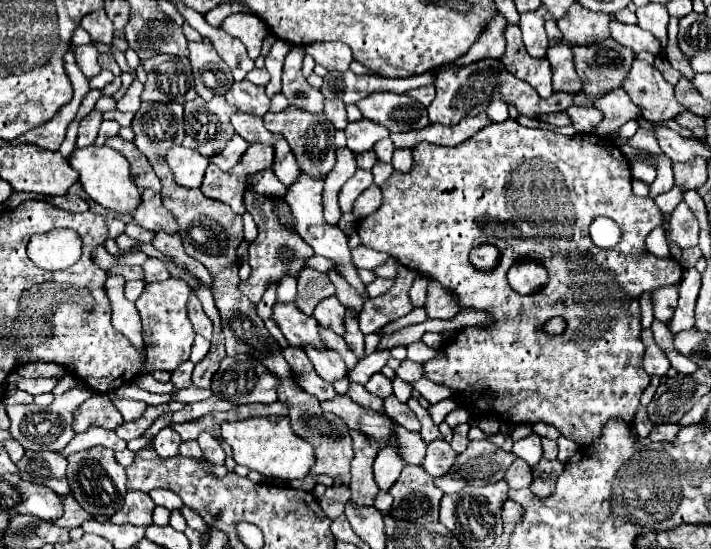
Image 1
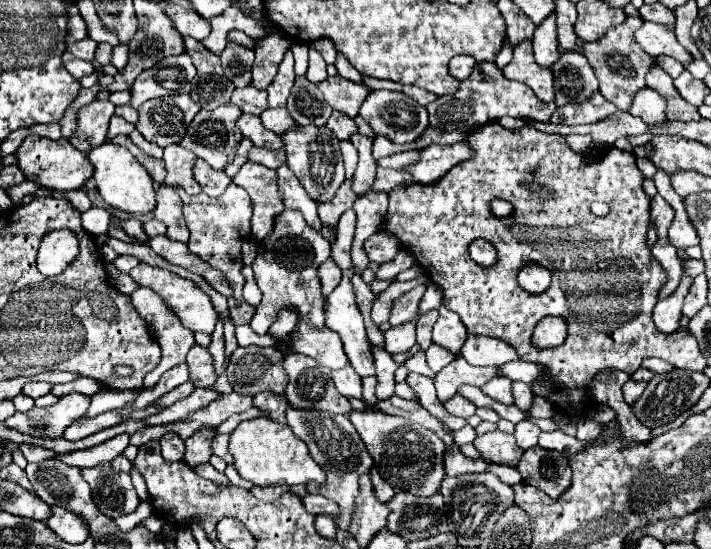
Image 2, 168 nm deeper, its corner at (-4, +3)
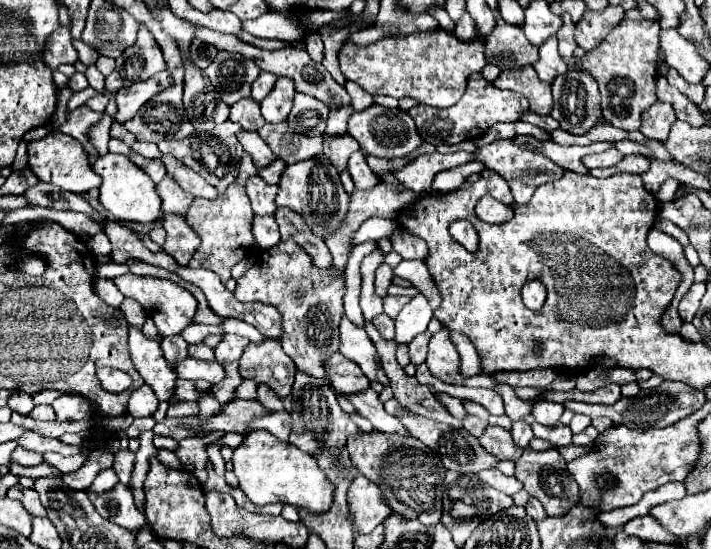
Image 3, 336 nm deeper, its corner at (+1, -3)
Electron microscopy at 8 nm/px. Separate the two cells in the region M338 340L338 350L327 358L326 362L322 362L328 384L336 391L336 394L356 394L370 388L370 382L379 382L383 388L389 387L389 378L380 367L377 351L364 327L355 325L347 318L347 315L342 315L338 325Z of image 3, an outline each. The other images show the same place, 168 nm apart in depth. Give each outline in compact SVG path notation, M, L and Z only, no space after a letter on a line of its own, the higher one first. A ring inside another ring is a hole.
M342 315L338 325L338 351L347 359L359 365L361 372L370 382L379 382L389 387L389 378L380 367L377 351L364 327L352 323L347 315Z
M338 350L322 362L328 384L336 394L356 394L370 388L370 381L363 375L359 365L353 363Z

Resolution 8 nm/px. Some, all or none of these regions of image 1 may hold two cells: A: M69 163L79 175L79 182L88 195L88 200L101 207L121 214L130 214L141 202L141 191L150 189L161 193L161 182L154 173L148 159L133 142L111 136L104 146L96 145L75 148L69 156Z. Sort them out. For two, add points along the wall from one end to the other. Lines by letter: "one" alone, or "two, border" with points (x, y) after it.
A: two, border (104, 145), (118, 151), (128, 162), (130, 177), (140, 191)

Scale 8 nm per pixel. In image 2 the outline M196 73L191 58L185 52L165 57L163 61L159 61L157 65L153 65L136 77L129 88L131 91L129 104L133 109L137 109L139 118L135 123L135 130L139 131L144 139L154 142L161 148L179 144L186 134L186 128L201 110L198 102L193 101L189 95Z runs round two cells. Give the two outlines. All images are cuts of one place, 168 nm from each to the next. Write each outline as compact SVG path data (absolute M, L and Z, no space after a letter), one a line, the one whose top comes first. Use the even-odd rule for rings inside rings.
M187 53L168 56L136 77L129 90L133 109L154 98L190 94L196 68Z
M189 94L154 98L144 102L137 109L139 118L138 122L135 123L135 130L139 131L144 139L154 142L161 148L179 144L181 138L186 134L186 128L192 123L200 110L198 102L193 101Z

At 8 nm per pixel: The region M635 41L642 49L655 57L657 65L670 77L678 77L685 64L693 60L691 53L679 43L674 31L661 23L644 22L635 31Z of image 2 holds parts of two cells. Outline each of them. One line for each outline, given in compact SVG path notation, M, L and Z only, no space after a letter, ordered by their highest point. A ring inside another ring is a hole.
M644 22L635 31L635 41L655 58L665 55L681 64L689 64L693 60L691 53L679 43L674 31L661 23Z
M659 55L659 57L655 58L655 62L673 78L678 77L685 69L685 64L681 64L680 61L665 55Z

